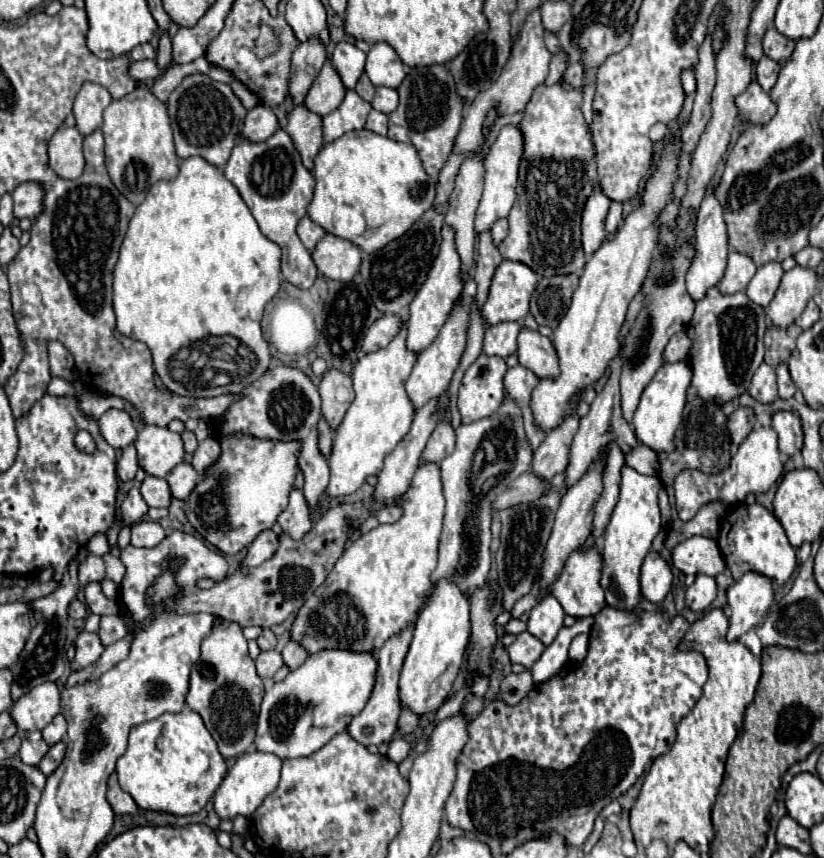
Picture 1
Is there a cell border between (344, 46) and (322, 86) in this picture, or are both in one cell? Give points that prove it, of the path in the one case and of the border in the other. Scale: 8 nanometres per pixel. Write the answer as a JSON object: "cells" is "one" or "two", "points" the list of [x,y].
{"cells":"two","points":[[330,59],[332,61],[333,67],[341,76],[341,79],[343,80],[343,85],[345,85],[345,87],[348,90]]}

